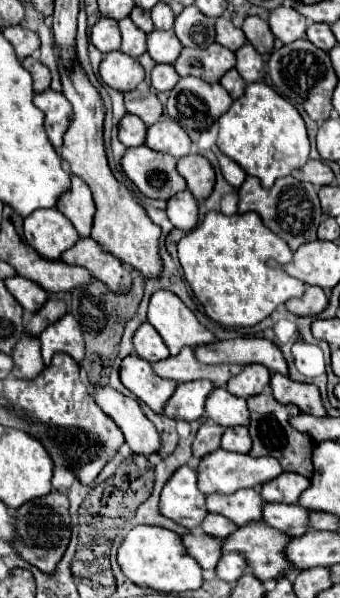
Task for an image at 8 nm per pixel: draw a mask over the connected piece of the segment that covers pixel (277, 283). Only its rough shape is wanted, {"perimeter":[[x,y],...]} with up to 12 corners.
{"perimeter":[[215,211],[177,243],[223,327],[257,325],[305,283],[255,213]]}

